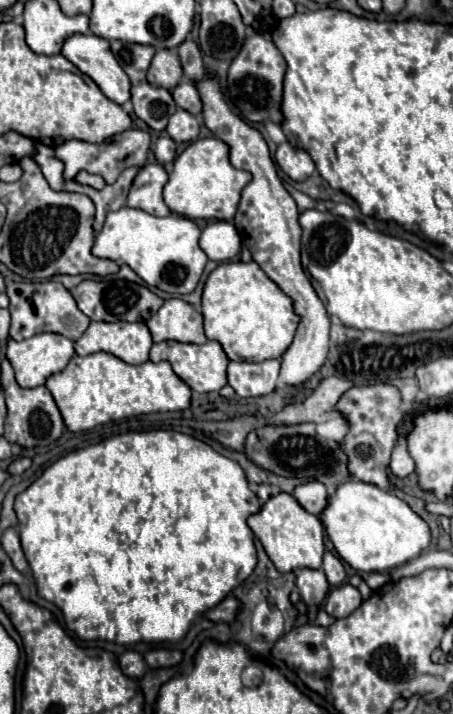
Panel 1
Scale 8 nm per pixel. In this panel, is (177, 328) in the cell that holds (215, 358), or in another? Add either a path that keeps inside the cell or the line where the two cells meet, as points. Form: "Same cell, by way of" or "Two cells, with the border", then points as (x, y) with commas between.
Two cells, with the border (153, 343), (165, 342), (166, 340), (175, 340), (176, 342), (200, 345), (205, 344), (208, 340)

